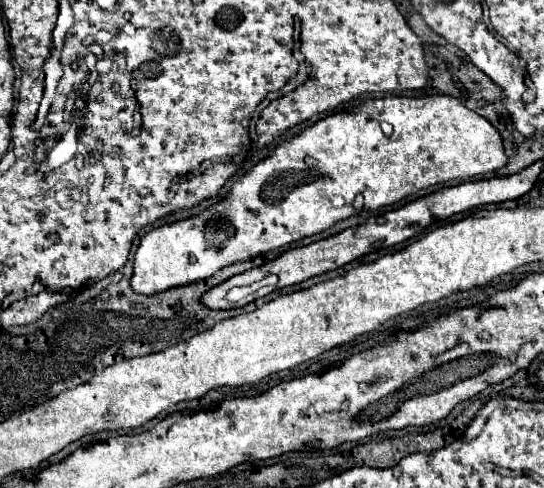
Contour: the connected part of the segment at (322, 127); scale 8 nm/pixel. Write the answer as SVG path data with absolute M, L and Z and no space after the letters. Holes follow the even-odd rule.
M440 94L426 98L388 96L380 100L368 100L350 112L332 114L312 124L298 136L282 142L268 158L246 172L222 202L214 204L202 214L174 224L164 224L144 234L134 256L134 274L130 286L136 294L144 296L186 286L210 278L220 268L230 264L244 262L252 256L278 250L286 244L328 230L336 222L352 216L352 202L356 194L364 196L364 210L378 210L434 184L468 180L494 172L506 162L508 156L504 152L500 132L456 98ZM380 122L390 122L394 126L394 134L386 136L380 128Z

